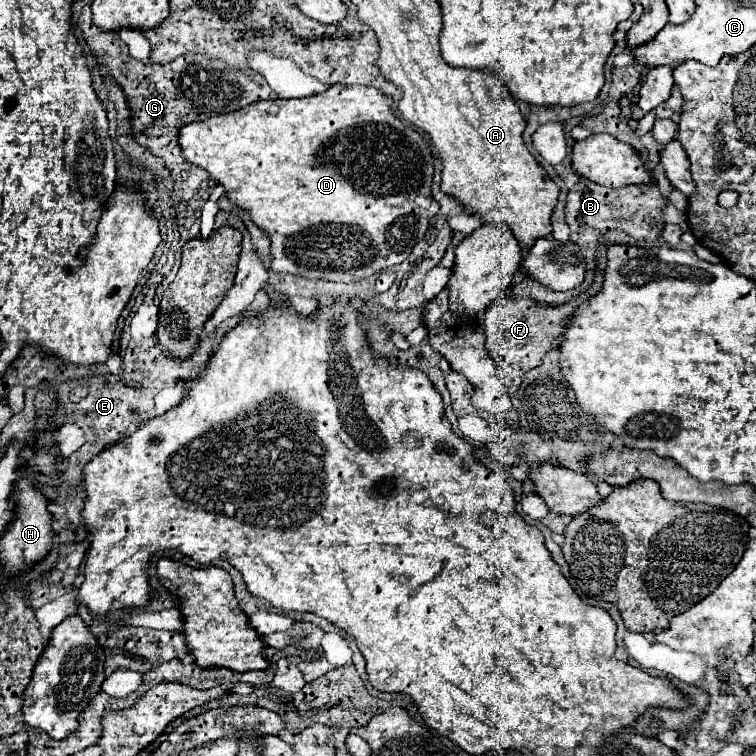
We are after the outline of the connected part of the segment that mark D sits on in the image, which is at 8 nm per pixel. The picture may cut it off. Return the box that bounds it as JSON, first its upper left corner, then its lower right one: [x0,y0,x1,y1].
[179,84,439,282]

